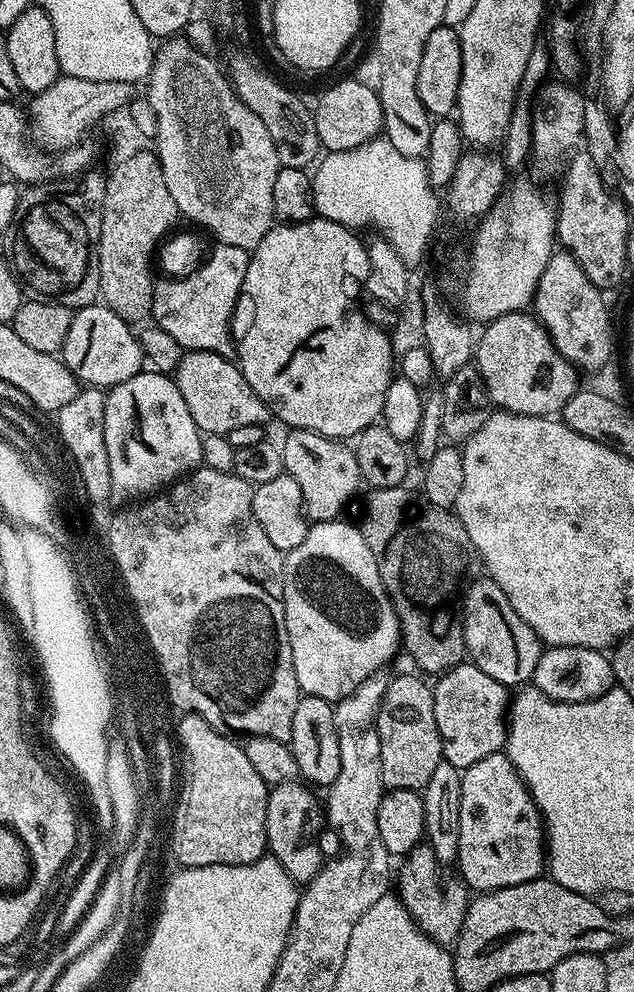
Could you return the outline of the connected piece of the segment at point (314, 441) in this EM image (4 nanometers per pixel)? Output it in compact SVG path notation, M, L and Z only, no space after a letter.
M293 428L285 431L282 439L284 454L284 471L294 482L298 482L298 490L302 490L304 514L309 521L334 520L352 500L352 495L362 488L356 453L347 448L344 440L332 440L310 430Z

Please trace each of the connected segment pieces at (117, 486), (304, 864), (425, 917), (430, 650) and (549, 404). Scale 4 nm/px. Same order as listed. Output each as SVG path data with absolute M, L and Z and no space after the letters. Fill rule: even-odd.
M141 370L134 378L126 378L126 382L107 389L104 397L104 433L106 454L110 458L110 482L115 499L124 500L120 502L132 502L159 493L195 472L204 463L200 428L194 418L190 418L190 409L182 399L175 379L159 370Z
M287 780L269 791L266 802L267 851L300 886L314 879L326 863L326 857L317 843L322 831L322 804L316 801L311 790L307 783Z
M426 842L417 844L413 852L403 857L401 864L404 865L401 868L399 865L398 875L394 880L394 888L400 901L406 906L410 918L414 918L416 927L421 928L435 944L455 945L468 909L470 899L468 885L456 878L443 880L440 877L442 865L436 859L432 847Z
M404 486L371 489L364 500L364 524L361 523L359 529L376 553L378 574L389 598L392 599L400 623L403 651L412 655L412 660L421 668L421 673L443 674L458 666L466 656L461 621L455 620L445 608L450 602L455 584L460 580L468 584L463 575L469 569L467 563L471 557L471 548L468 547L468 540L465 540L459 524L451 517L449 509L434 506L429 500L425 500L423 495L416 493L415 496L406 489Z
M527 311L502 314L497 320L487 321L483 325L484 333L479 333L474 344L474 363L482 374L484 385L488 388L489 401L497 409L523 416L555 417L563 413L566 402L574 398L574 394L581 387L581 377L578 369L569 360L562 358L552 345L548 332L541 326L535 315Z

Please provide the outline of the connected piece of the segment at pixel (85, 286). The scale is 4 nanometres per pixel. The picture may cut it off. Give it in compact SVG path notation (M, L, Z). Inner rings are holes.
M85 170L75 178L56 178L51 182L41 182L21 191L18 210L14 210L14 222L8 235L2 240L2 254L8 259L12 273L29 297L58 302L73 310L97 303L100 296L98 242L102 234L106 176L103 171L92 171Z

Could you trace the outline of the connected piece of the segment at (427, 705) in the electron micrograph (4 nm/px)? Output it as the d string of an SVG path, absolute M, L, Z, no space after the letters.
M419 675L388 680L388 689L378 710L376 729L382 750L382 782L385 789L414 788L422 790L434 775L444 751L434 722L433 685Z

